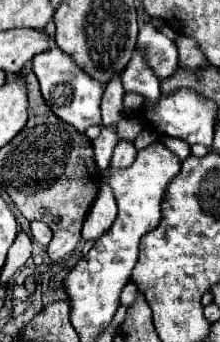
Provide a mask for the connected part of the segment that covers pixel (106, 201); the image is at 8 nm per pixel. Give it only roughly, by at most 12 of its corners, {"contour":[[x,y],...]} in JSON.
{"contour":[[101,184],[83,238],[97,240],[115,220],[117,206],[109,184]]}

